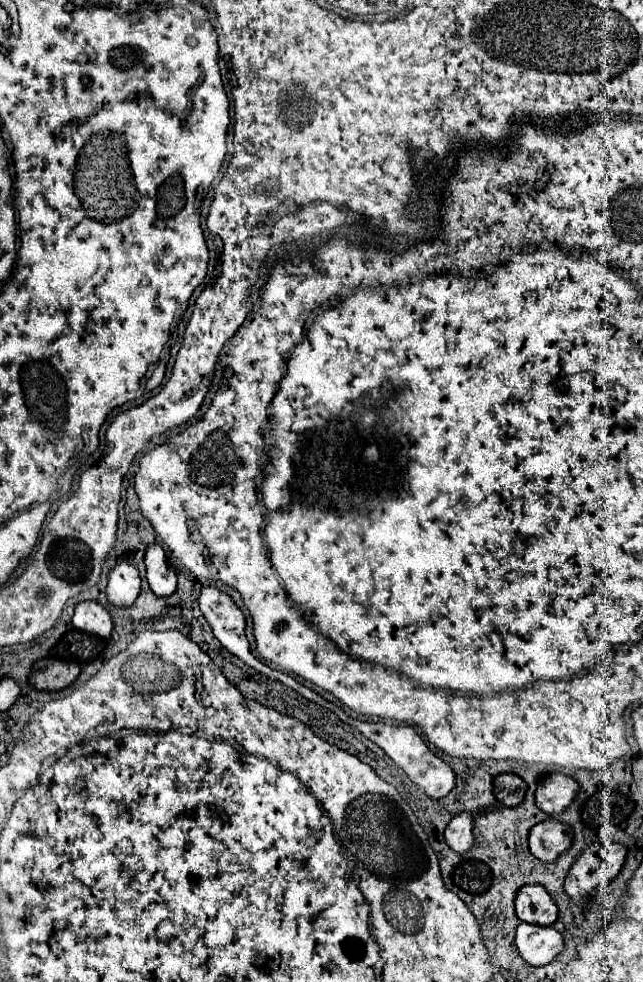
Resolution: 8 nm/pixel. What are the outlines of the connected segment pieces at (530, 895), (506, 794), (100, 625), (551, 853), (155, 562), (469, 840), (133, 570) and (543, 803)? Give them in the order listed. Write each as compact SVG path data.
M525 885L515 899L517 917L533 925L553 925L557 919L557 905L541 885Z
M505 773L505 775L497 775L493 779L493 793L507 807L519 805L525 797L525 789L527 789L527 785L519 775Z
M83 601L75 607L75 615L71 621L77 629L99 635L103 639L109 639L113 631L113 619L109 611L97 603L97 601Z
M547 819L537 823L529 833L529 849L541 861L555 861L565 849L571 845L571 829L569 825Z
M151 543L145 553L145 565L147 565L147 581L151 591L157 597L169 597L175 593L177 587L177 577L175 571L171 569L167 555L161 545Z
M457 813L447 829L445 829L445 841L447 845L457 851L457 853L465 853L467 849L471 849L473 845L473 819L469 813Z
M119 561L109 571L109 581L107 581L109 603L119 607L129 607L139 597L139 591L141 591L141 577L137 567L127 561Z
M551 773L539 781L535 791L535 803L541 811L553 815L563 813L567 805L573 801L579 785L575 779L563 773Z

